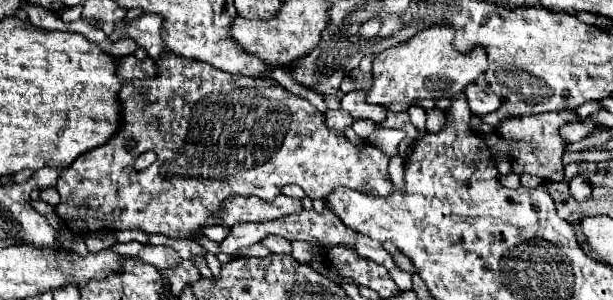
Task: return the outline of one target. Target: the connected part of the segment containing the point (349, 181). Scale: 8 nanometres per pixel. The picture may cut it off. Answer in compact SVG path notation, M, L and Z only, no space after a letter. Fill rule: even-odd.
M163 53L159 61L155 61L157 67L157 75L153 77L145 77L145 79L133 79L133 81L125 81L121 85L119 91L119 105L121 105L121 125L119 131L111 137L111 143L105 143L103 147L97 147L95 151L87 151L87 155L81 155L79 159L75 159L75 163L71 163L71 167L67 167L67 171L61 173L59 181L57 181L57 191L61 195L61 203L55 207L57 215L67 223L67 227L73 233L79 233L81 229L87 231L117 231L117 229L143 229L147 233L161 233L167 237L175 237L175 239L185 239L191 237L193 233L199 233L201 225L215 225L215 217L219 213L219 205L221 201L233 197L233 195L255 195L261 197L265 201L273 201L281 189L289 183L295 183L299 187L303 187L303 191L311 197L311 199L325 199L331 191L335 191L335 187L349 187L349 189L357 189L363 191L363 181L367 181L369 193L371 195L389 195L393 189L393 183L389 179L387 173L387 163L389 157L385 153L381 153L379 149L371 147L371 145L363 145L363 147L355 147L341 131L331 131L323 125L323 113L317 111L307 99L289 93L287 89L283 89L277 81L273 79L247 79L245 75L231 75L227 71L219 71L215 67L211 67L209 63L203 61L191 61L185 57L175 57L171 53ZM127 137L137 137L137 147L131 151L127 151L125 147L125 139ZM153 149L157 153L157 161L143 169L143 171L135 171L133 169L133 161L143 153Z

